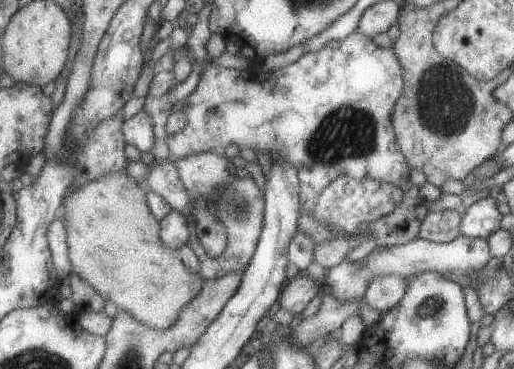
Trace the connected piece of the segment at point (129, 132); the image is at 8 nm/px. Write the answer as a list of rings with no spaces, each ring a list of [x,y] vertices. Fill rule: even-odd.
[[[146,110],[125,119],[123,131],[125,142],[136,146],[141,152],[152,151],[157,143],[153,117]]]

